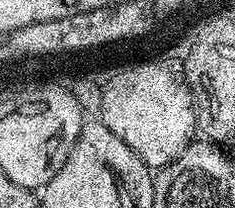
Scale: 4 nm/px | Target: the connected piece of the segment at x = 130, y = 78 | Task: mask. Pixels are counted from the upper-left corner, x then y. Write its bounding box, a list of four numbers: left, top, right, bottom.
[100,57,196,169]

